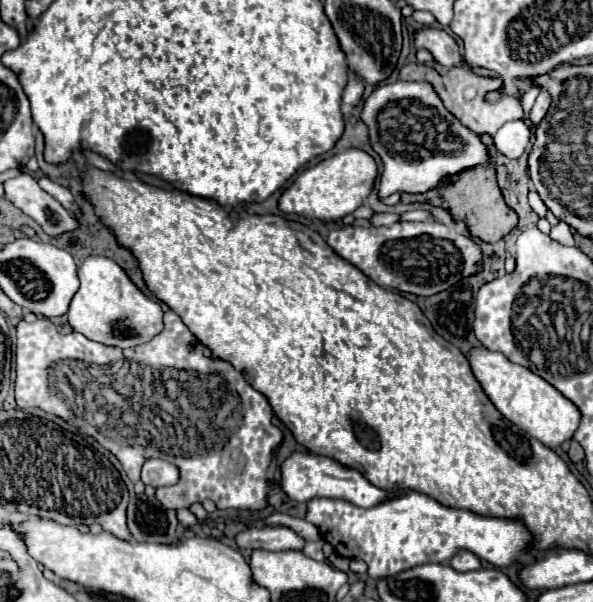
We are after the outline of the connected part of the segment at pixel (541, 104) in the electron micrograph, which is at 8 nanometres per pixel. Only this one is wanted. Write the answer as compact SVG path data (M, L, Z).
M541 90L539 96L537 96L537 100L535 100L535 104L533 104L533 108L531 108L531 112L527 114L527 118L529 118L533 124L539 124L539 122L545 118L545 114L547 114L549 104L551 104L551 96L549 96L549 92Z

